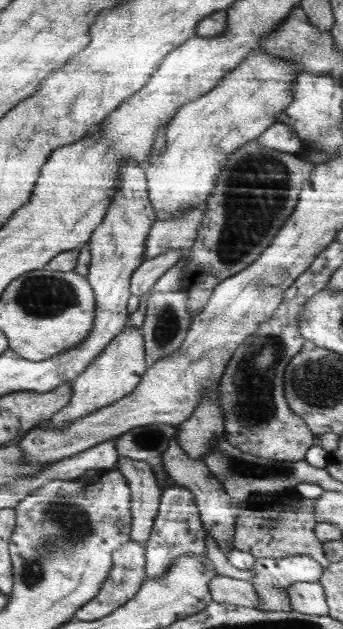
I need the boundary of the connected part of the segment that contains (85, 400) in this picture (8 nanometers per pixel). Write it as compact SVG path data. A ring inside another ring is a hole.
M125 326L118 337L107 346L107 349L70 383L74 391L71 401L46 422L55 427L64 427L74 419L86 417L102 410L103 407L119 402L120 399L126 398L135 390L147 369L146 345L141 327Z

